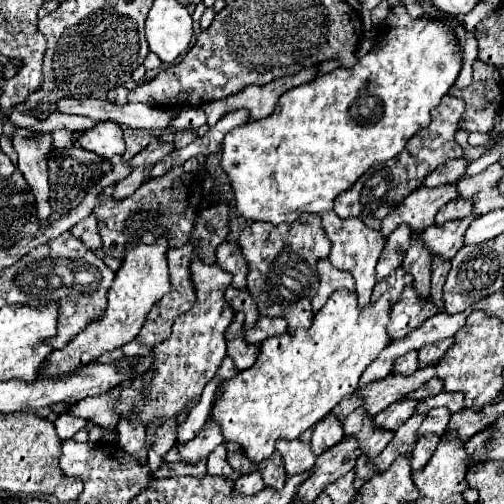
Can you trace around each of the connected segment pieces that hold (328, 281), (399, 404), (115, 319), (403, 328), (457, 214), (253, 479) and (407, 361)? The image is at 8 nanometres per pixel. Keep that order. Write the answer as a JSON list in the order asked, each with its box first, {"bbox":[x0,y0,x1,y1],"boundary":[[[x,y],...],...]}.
[{"bbox":[313,259,355,315],"boundary":[[[327,259],[317,263],[317,271],[319,271],[319,291],[313,297],[313,315],[327,303],[331,293],[335,293],[337,289],[355,291],[353,277],[345,275],[345,271],[337,271]]]},{"bbox":[373,399,417,431],"boundary":[[[399,399],[399,401],[391,403],[389,407],[385,407],[383,411],[379,411],[373,417],[373,425],[383,431],[397,431],[413,415],[415,405],[417,405],[417,401]]]},{"bbox":[39,235,171,375],"boundary":[[[161,235],[155,243],[145,245],[145,243],[129,243],[125,247],[125,257],[121,269],[115,273],[115,281],[109,289],[109,303],[105,309],[105,315],[101,321],[91,323],[85,331],[81,331],[65,349],[51,353],[45,359],[45,365],[41,367],[39,375],[59,375],[59,373],[71,373],[79,365],[87,365],[101,357],[107,351],[113,351],[129,341],[133,341],[141,327],[145,325],[147,313],[155,303],[159,303],[171,289],[169,275],[167,275],[167,237]]]},{"bbox":[387,285,437,341],"boundary":[[[409,285],[405,289],[405,295],[401,297],[401,303],[397,303],[391,309],[391,321],[387,325],[387,333],[389,333],[391,341],[403,339],[413,329],[421,327],[421,323],[425,319],[429,319],[429,315],[435,315],[435,313],[437,311],[433,311],[433,303],[425,301],[425,307],[421,307],[421,303],[417,303],[417,295],[413,295],[413,287]]]},{"bbox":[435,199,471,225],"boundary":[[[453,199],[445,207],[441,207],[435,215],[435,225],[445,225],[447,221],[459,221],[465,219],[471,213],[469,199]]]},{"bbox":[233,471,265,495],"boundary":[[[255,471],[255,473],[249,473],[249,475],[241,475],[235,483],[235,489],[233,493],[235,495],[253,495],[253,493],[259,493],[265,485],[261,483],[261,475]]]},{"bbox":[393,351,417,375],"boundary":[[[409,351],[407,355],[403,355],[401,359],[395,361],[393,365],[393,375],[413,375],[417,371],[417,351]]]}]

